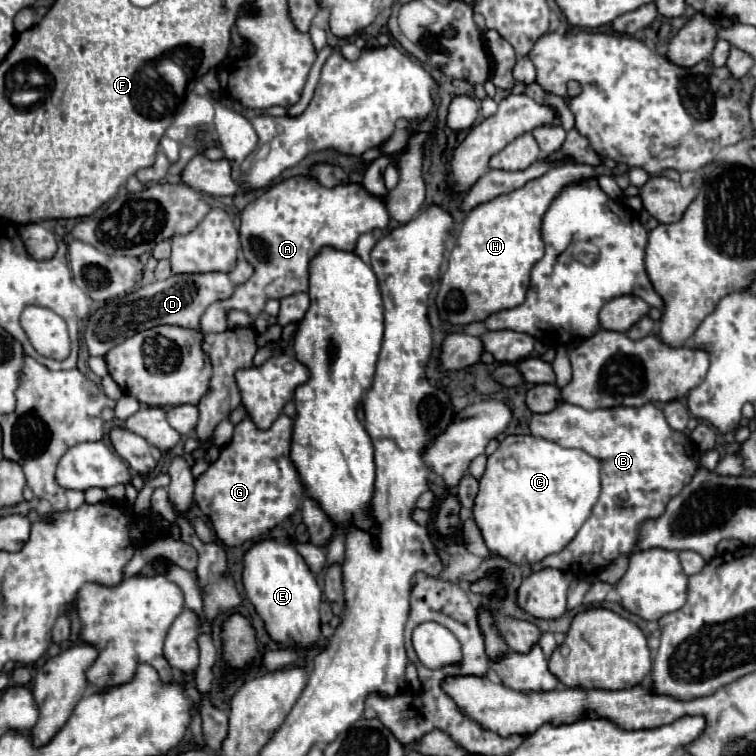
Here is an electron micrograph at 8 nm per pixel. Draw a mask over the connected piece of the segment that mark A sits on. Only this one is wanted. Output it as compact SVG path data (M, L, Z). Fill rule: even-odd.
M297 175L285 181L279 181L269 187L261 197L257 197L253 203L249 203L241 211L241 245L247 261L255 267L255 273L249 281L241 283L235 287L233 295L225 301L215 301L209 305L209 309L201 315L201 331L203 333L223 333L227 329L227 315L229 311L245 311L251 317L261 315L267 297L269 299L283 299L287 295L307 291L309 289L309 261L323 249L323 247L333 247L341 251L353 251L359 235L373 231L373 229L385 229L389 227L389 213L381 197L371 195L361 183L341 183L335 187L323 187L315 177L307 175ZM252 247L267 247L267 257L265 253L257 253Z

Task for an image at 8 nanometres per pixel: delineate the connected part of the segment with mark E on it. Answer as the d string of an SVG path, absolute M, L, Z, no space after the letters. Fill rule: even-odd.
M261 539L257 541L245 555L243 555L243 587L247 593L247 599L253 603L255 611L263 619L269 635L277 643L289 641L289 637L295 639L297 645L309 647L319 637L319 605L321 605L321 589L315 581L315 575L307 567L305 559L297 553L295 547L291 547L285 541L277 539Z

